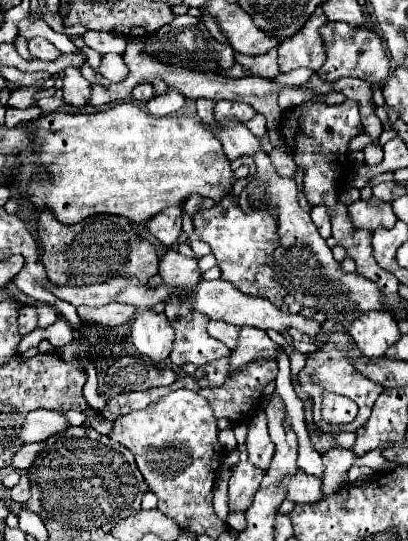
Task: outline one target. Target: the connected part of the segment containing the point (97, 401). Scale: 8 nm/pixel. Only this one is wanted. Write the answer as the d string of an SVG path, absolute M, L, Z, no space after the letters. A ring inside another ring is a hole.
M88 363L86 368L87 380L83 389L83 395L87 403L98 413L104 410L106 403L105 399L102 398L98 393L98 380L97 380L97 371L92 363Z

